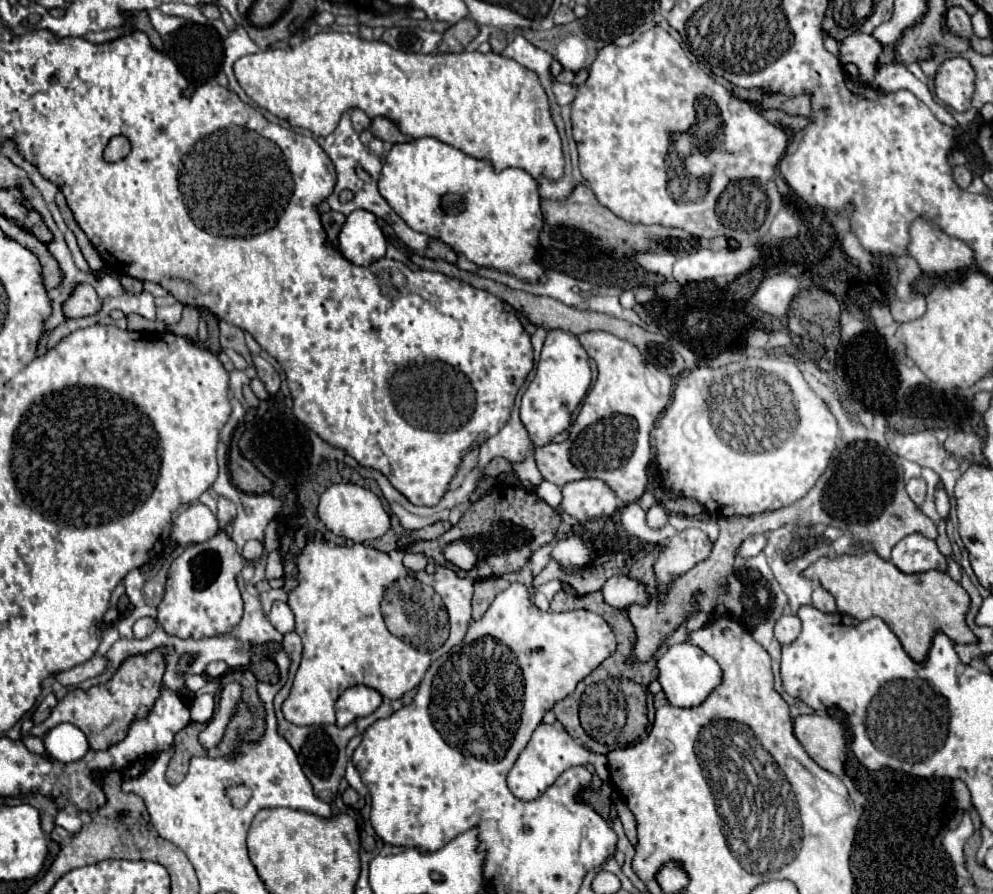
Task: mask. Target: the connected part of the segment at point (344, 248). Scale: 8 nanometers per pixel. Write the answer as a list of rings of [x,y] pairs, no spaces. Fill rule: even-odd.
[[[354,212],[346,218],[336,250],[358,266],[368,266],[386,254],[384,234],[376,224],[376,216],[370,212]]]

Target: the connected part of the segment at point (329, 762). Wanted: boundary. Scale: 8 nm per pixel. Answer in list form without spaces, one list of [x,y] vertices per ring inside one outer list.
[[[284,686],[284,690],[278,692],[278,696],[274,700],[276,716],[278,716],[278,732],[290,742],[290,746],[298,754],[302,770],[304,770],[306,778],[312,782],[312,786],[314,786],[314,794],[324,802],[332,802],[336,798],[336,794],[338,794],[338,784],[340,784],[340,780],[344,776],[344,770],[346,770],[344,748],[346,748],[348,740],[352,736],[356,736],[356,734],[362,734],[370,724],[374,724],[378,720],[378,714],[372,714],[368,718],[360,718],[360,720],[352,722],[346,728],[338,728],[334,724],[330,724],[330,726],[296,726],[296,724],[290,724],[282,716],[282,702],[286,698],[288,698],[288,686]]]

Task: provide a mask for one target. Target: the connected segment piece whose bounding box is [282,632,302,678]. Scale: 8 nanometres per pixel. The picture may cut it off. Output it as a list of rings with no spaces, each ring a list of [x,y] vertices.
[[[290,632],[284,636],[284,642],[282,642],[286,654],[292,658],[292,668],[290,668],[290,678],[294,676],[298,664],[300,664],[300,658],[302,658],[302,640],[296,632]]]

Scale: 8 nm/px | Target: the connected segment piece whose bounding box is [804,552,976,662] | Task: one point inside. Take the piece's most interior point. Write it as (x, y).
(916, 607)

